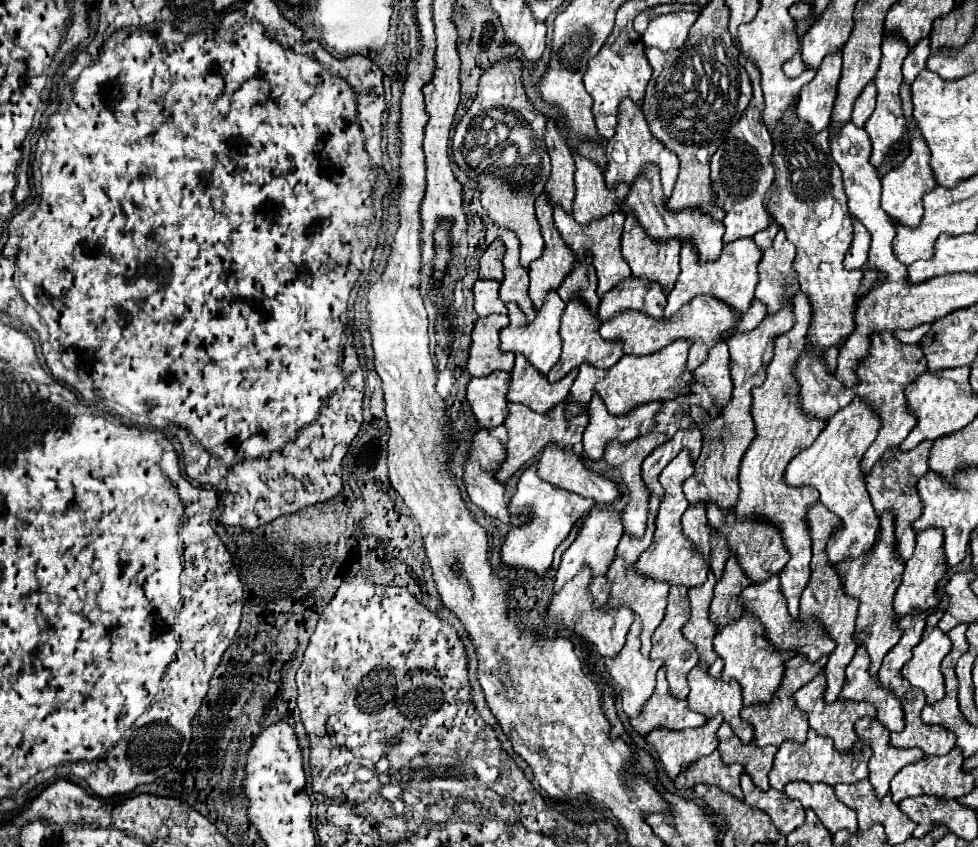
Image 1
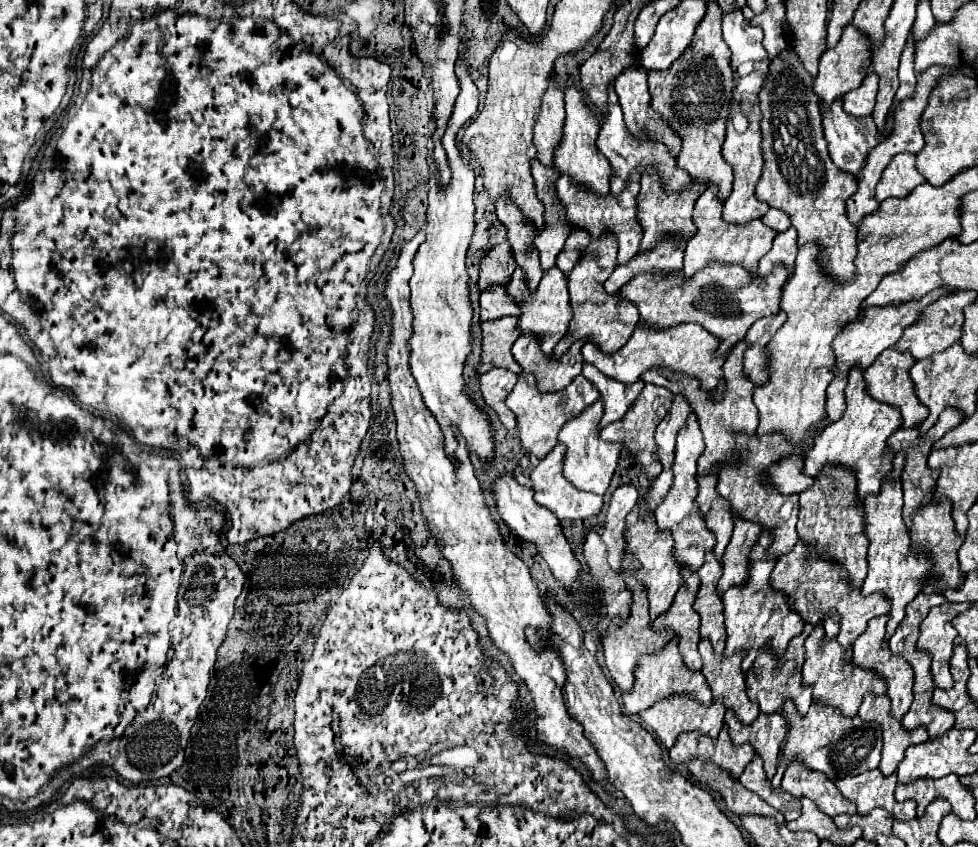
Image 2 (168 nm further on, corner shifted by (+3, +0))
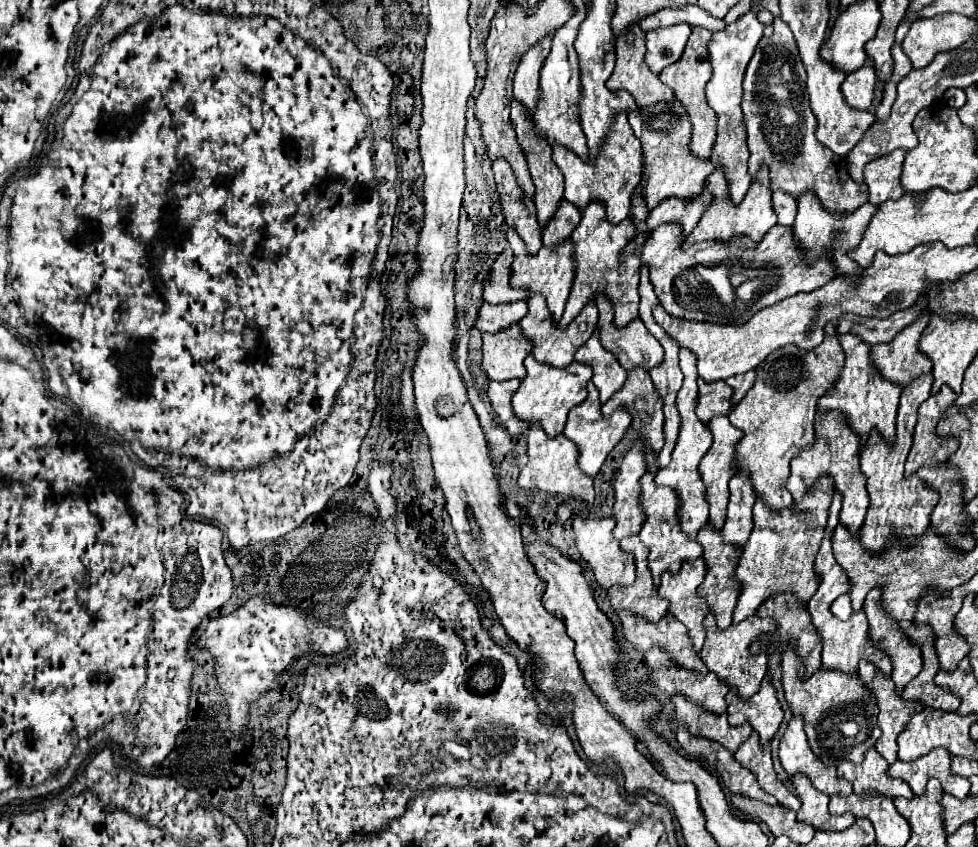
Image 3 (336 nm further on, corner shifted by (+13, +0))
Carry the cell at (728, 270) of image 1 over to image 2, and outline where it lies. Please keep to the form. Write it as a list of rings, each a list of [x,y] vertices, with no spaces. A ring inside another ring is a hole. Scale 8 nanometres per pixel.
[[[708,187],[700,199],[694,205],[692,223],[696,225],[694,237],[686,243],[684,249],[684,277],[690,279],[696,271],[702,271],[710,261],[740,265],[750,275],[756,275],[758,261],[766,255],[766,251],[772,247],[772,239],[776,233],[766,227],[760,219],[754,219],[748,225],[728,225],[722,221],[722,203],[716,199],[716,189]]]

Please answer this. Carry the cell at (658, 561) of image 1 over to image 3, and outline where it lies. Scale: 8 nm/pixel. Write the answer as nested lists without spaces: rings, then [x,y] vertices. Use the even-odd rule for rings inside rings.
[[[680,349],[680,369],[684,373],[684,385],[678,391],[678,399],[676,399],[676,405],[678,405],[678,411],[680,411],[680,417],[682,417],[680,435],[678,435],[678,443],[676,443],[674,453],[672,453],[672,461],[670,461],[668,467],[664,467],[656,473],[656,483],[658,485],[668,485],[678,493],[678,497],[680,497],[680,507],[678,507],[680,525],[690,537],[696,537],[698,529],[708,523],[706,521],[708,519],[706,487],[702,483],[702,477],[698,475],[698,463],[708,453],[708,449],[712,447],[712,433],[698,419],[698,415],[694,411],[696,409],[696,399],[698,399],[698,385],[696,385],[698,371],[696,371],[696,359],[694,359],[694,355],[690,355],[690,351]]]

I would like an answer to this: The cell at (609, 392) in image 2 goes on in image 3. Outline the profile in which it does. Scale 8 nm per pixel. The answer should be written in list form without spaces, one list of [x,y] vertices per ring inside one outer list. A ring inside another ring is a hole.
[[[598,329],[592,333],[592,337],[576,351],[576,361],[588,363],[594,369],[594,385],[600,391],[600,401],[606,403],[614,391],[622,387],[626,381],[626,371],[620,367],[618,357],[606,351],[598,339]]]

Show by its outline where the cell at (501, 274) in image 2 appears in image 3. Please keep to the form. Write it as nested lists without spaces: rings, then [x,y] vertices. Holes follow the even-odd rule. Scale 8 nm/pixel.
[[[504,249],[494,265],[492,271],[486,277],[484,283],[484,301],[486,303],[514,303],[514,301],[528,301],[530,291],[526,291],[526,287],[510,287],[510,263],[512,263],[514,255],[508,249]]]

